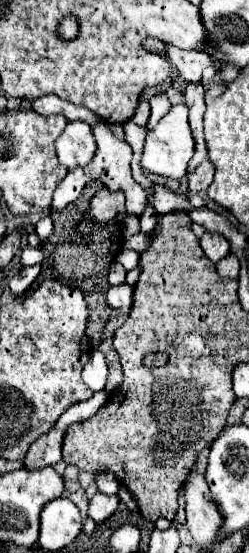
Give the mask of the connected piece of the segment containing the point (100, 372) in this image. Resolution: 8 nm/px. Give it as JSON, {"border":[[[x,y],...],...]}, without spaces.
{"border":[[[93,349],[89,361],[85,363],[85,367],[83,367],[83,371],[81,371],[83,383],[85,383],[91,391],[101,391],[101,389],[105,389],[107,375],[109,375],[109,369],[107,369],[105,355],[103,355],[99,349]]]}

